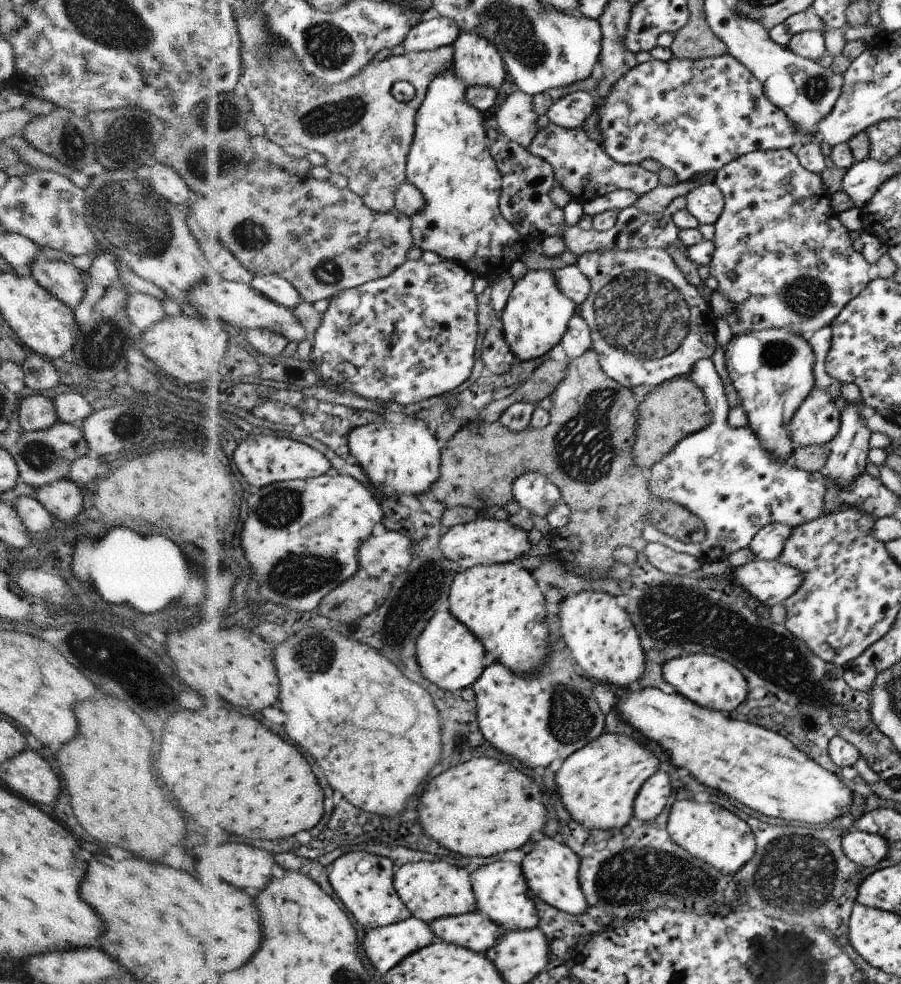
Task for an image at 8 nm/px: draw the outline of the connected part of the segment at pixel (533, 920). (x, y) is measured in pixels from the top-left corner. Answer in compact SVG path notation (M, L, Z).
M504 860L490 861L474 872L473 879L478 910L487 914L492 922L499 923L505 932L531 929L539 924L538 907L521 864Z

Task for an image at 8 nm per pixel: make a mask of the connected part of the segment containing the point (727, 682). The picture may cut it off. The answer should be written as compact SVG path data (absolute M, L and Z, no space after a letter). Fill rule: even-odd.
M689 654L684 658L675 658L667 662L663 677L674 686L678 694L692 699L692 702L712 710L732 712L748 696L748 682L742 672L726 660L720 660L712 654Z

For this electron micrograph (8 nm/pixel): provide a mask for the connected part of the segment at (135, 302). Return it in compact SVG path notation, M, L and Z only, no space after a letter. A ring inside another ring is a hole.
M131 286L128 287L128 306L130 306L130 320L135 320L133 327L140 328L140 332L145 333L154 324L160 322L165 317L163 301L148 294L140 294Z

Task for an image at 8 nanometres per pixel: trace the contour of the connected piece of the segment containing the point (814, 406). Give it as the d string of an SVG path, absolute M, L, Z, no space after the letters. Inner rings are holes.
M813 388L792 418L791 440L802 446L827 445L839 434L840 410L827 388Z

